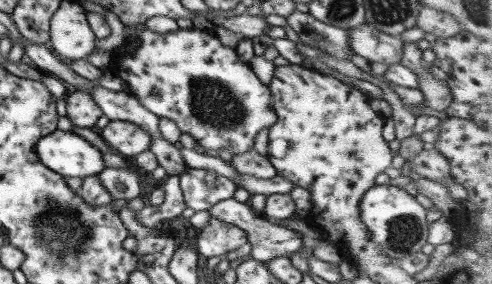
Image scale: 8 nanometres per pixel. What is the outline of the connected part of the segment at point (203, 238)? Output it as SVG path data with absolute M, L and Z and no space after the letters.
M210 216L197 237L197 251L201 257L217 257L223 253L242 254L248 243L245 230L235 224Z

